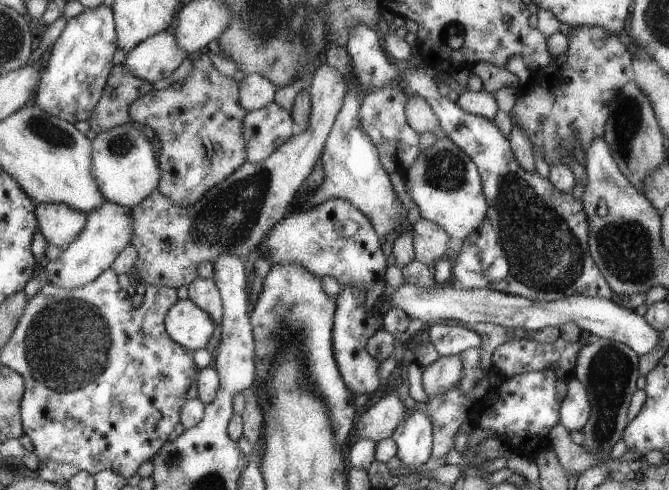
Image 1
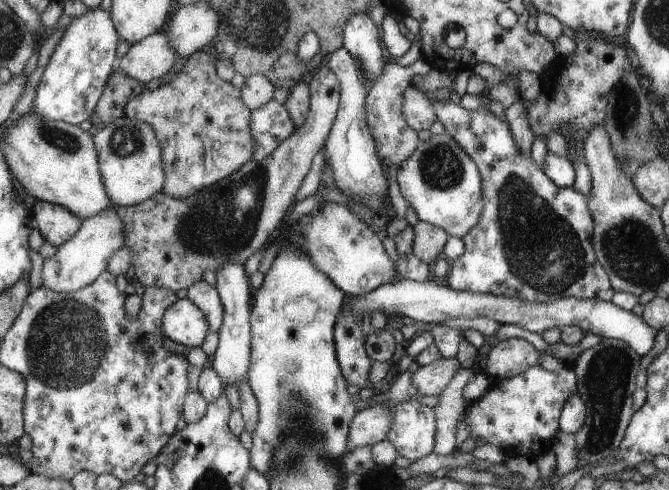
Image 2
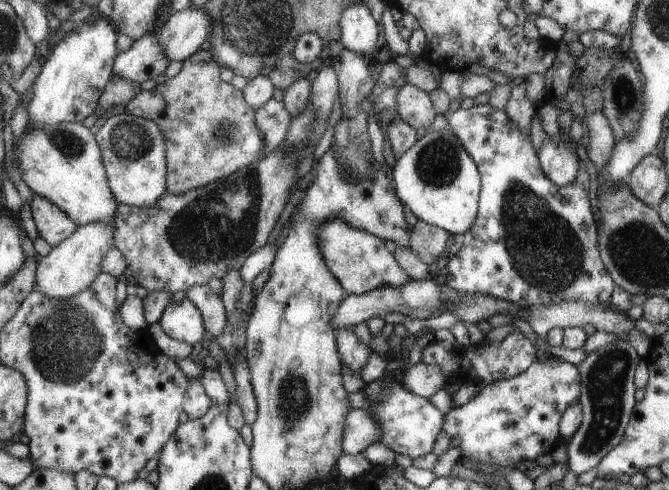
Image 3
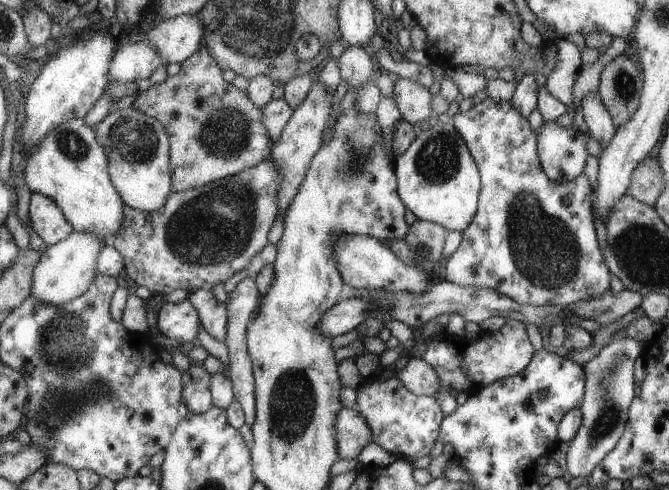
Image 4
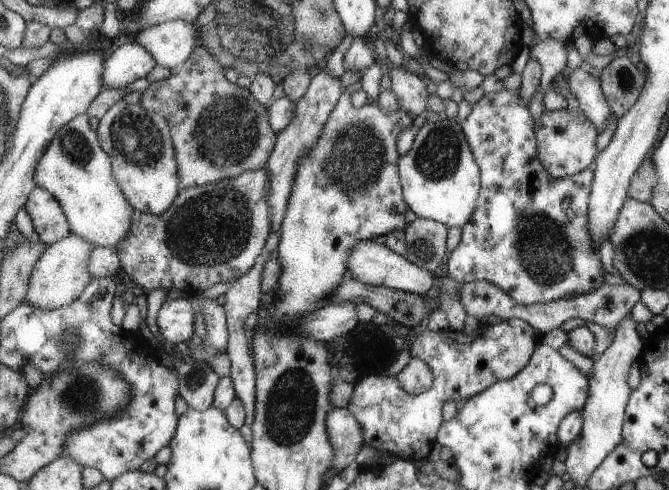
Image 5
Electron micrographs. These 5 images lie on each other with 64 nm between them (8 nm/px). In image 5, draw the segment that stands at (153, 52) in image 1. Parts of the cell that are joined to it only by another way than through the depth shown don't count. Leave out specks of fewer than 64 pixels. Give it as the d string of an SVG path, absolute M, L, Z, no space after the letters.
M135 42L117 47L104 60L102 84L104 88L125 88L137 78L147 76L155 66L153 56Z

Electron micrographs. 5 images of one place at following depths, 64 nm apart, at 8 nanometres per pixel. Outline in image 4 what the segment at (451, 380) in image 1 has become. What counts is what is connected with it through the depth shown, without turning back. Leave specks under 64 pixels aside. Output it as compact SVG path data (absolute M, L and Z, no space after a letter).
M409 357L407 364L395 378L399 378L401 384L417 396L431 396L439 388L437 373L421 358Z

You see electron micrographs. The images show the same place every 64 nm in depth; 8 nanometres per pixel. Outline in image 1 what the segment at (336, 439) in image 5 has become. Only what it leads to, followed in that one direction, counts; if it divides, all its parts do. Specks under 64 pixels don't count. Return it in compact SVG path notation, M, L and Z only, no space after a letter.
M392 392L373 406L364 409L360 415L353 435L357 439L370 438L378 443L396 430L406 417L406 408L401 404L400 398Z

